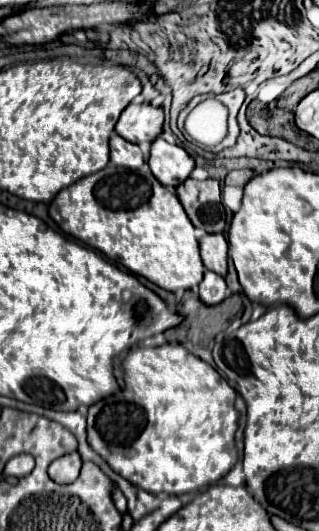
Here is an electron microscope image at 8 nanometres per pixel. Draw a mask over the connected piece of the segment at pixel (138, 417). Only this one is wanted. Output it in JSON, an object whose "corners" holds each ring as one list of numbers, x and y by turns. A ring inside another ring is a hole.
{"corners":[[160,345,150,349,130,349,124,367,124,389,88,407,86,433,90,447,110,465,112,471,154,495,182,495,214,485,238,461,234,433,238,413,234,409,236,391,208,363,192,355,182,345]]}

